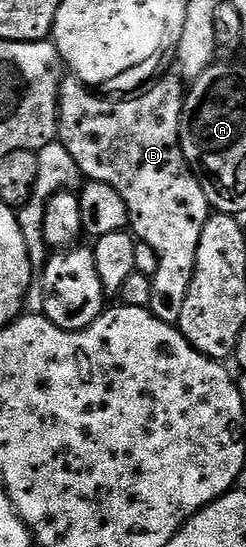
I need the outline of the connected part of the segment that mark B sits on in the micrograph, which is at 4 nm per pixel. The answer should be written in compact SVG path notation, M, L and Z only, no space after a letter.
M173 73L133 99L103 99L100 95L103 94L88 88L75 77L65 78L61 82L58 141L69 151L85 180L114 185L114 189L122 193L131 234L139 242L150 245L158 257L158 273L152 275L152 296L148 310L158 317L158 321L179 324L198 257L198 241L202 241L202 229L210 214L208 198L200 179L190 169L182 153L180 122L186 98L185 80Z

